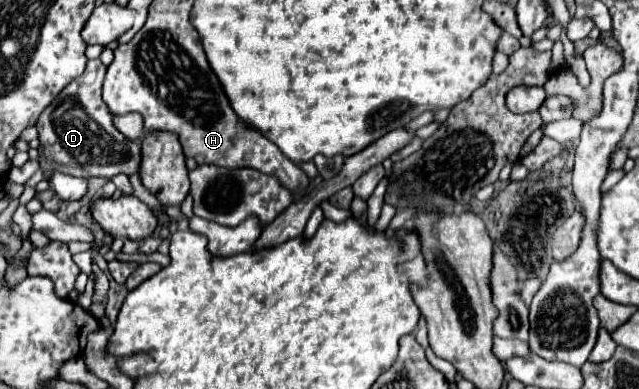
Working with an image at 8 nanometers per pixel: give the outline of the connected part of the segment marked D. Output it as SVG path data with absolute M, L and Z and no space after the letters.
M100 59L88 61L86 71L48 105L48 109L40 115L38 141L40 155L38 163L44 171L44 177L50 181L56 171L72 175L72 177L106 177L112 179L120 173L134 175L140 173L142 149L138 141L124 137L112 123L112 113L102 101L102 81L104 81L106 65Z

